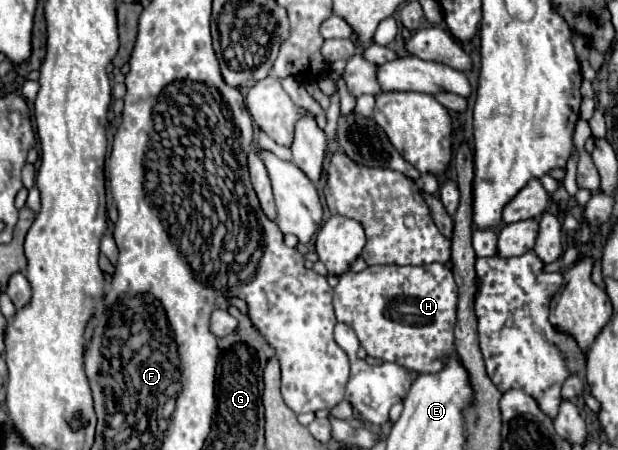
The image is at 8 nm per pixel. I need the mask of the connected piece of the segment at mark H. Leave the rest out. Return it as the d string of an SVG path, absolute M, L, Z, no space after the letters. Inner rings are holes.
M440 263L422 267L400 265L374 265L360 273L344 273L334 287L336 319L346 323L358 335L360 345L370 357L398 363L416 373L438 373L444 369L448 357L454 353L454 325L456 325L458 285L450 269Z

